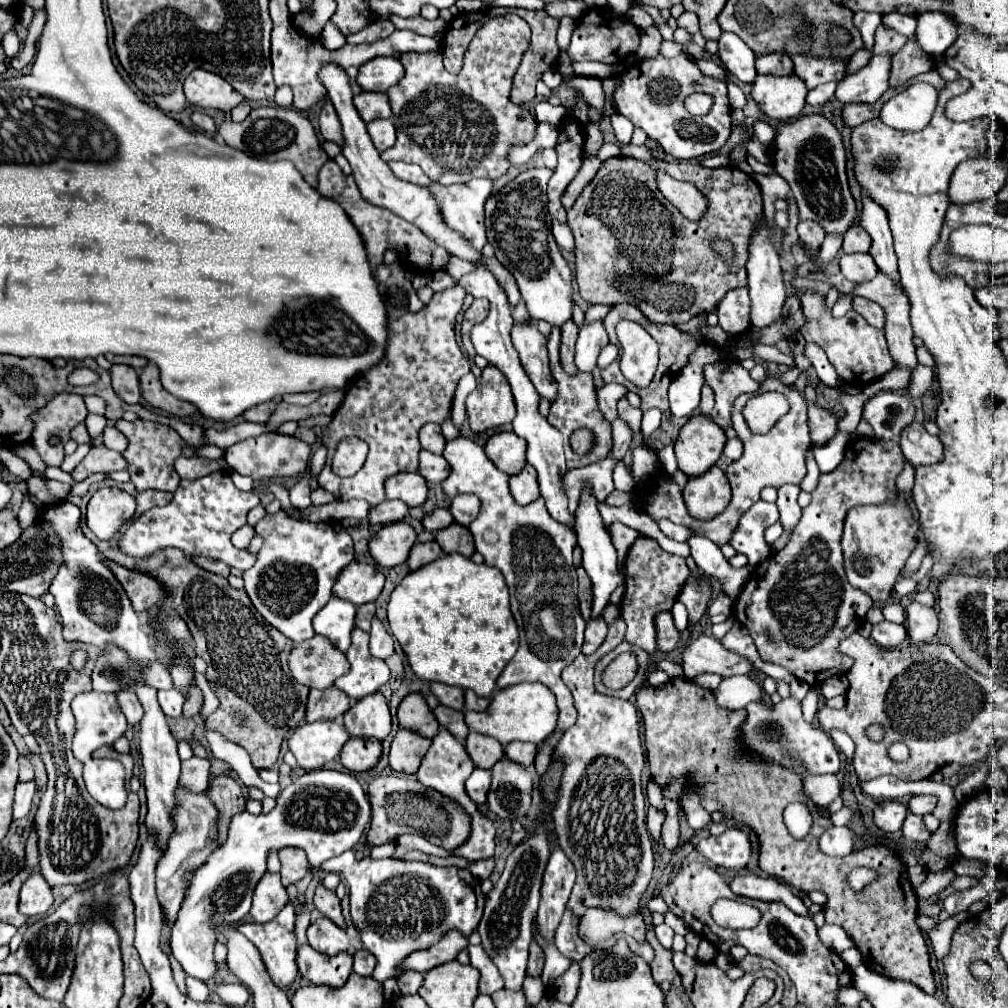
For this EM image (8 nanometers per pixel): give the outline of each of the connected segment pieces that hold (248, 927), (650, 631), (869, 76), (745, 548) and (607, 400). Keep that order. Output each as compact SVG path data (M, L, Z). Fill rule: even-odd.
M288 903L268 923L260 925L260 923L254 923L254 921L244 921L244 923L240 923L236 927L246 939L250 939L256 945L256 949L260 951L260 957L262 957L262 961L266 965L266 971L268 971L268 975L270 975L270 979L272 979L272 983L276 987L288 987L294 981L294 977L298 975L298 967L296 967L296 945L294 945L296 939L294 939L294 933L292 933L294 921L296 921L296 913L294 913L294 907Z
M638 537L626 557L626 591L620 603L622 619L626 621L626 641L642 647L646 653L656 651L656 627L654 617L660 611L670 611L676 597L686 583L690 569L682 557L666 553L654 539Z
M872 55L866 67L838 83L834 97L840 103L874 103L888 89L888 73L890 55Z
M762 499L742 515L738 529L730 539L730 545L750 559L750 567L756 567L758 563L768 559L770 545L766 545L764 541L764 531L776 521L778 521L776 503L766 503Z
M610 383L610 385L604 385L598 389L598 405L608 421L614 421L616 403L618 403L618 399L626 397L626 393L628 393L628 389L624 385L616 385L616 383Z

